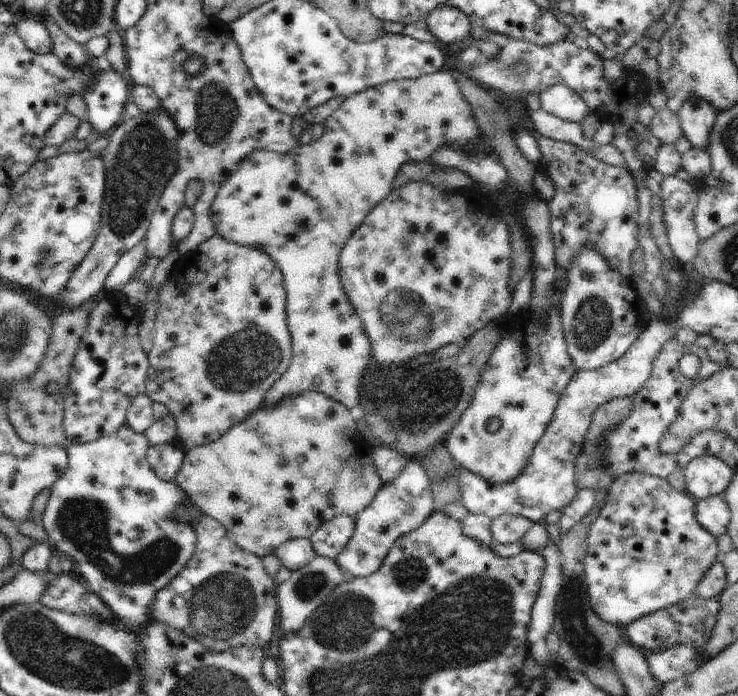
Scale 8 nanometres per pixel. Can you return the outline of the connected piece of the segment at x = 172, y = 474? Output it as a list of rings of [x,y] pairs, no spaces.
[[[164,444],[159,446],[151,445],[148,448],[146,460],[154,475],[162,482],[174,481],[183,464],[186,452],[180,446]]]

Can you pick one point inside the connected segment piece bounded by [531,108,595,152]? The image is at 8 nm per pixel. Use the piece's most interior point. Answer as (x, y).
(548, 125)

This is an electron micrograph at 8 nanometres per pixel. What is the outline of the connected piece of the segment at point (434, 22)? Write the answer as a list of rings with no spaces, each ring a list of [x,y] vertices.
[[[437,6],[424,21],[430,34],[442,44],[456,44],[471,30],[470,19],[454,6]]]

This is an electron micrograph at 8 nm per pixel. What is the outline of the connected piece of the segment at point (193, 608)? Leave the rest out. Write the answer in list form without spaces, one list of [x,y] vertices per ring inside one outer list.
[[[209,515],[200,516],[196,532],[197,545],[190,561],[170,584],[156,594],[156,599],[153,601],[152,621],[165,623],[168,627],[180,630],[216,653],[244,646],[264,649],[274,636],[274,620],[279,609],[274,579],[266,574],[262,559],[258,555],[241,550],[229,538],[226,528]]]

